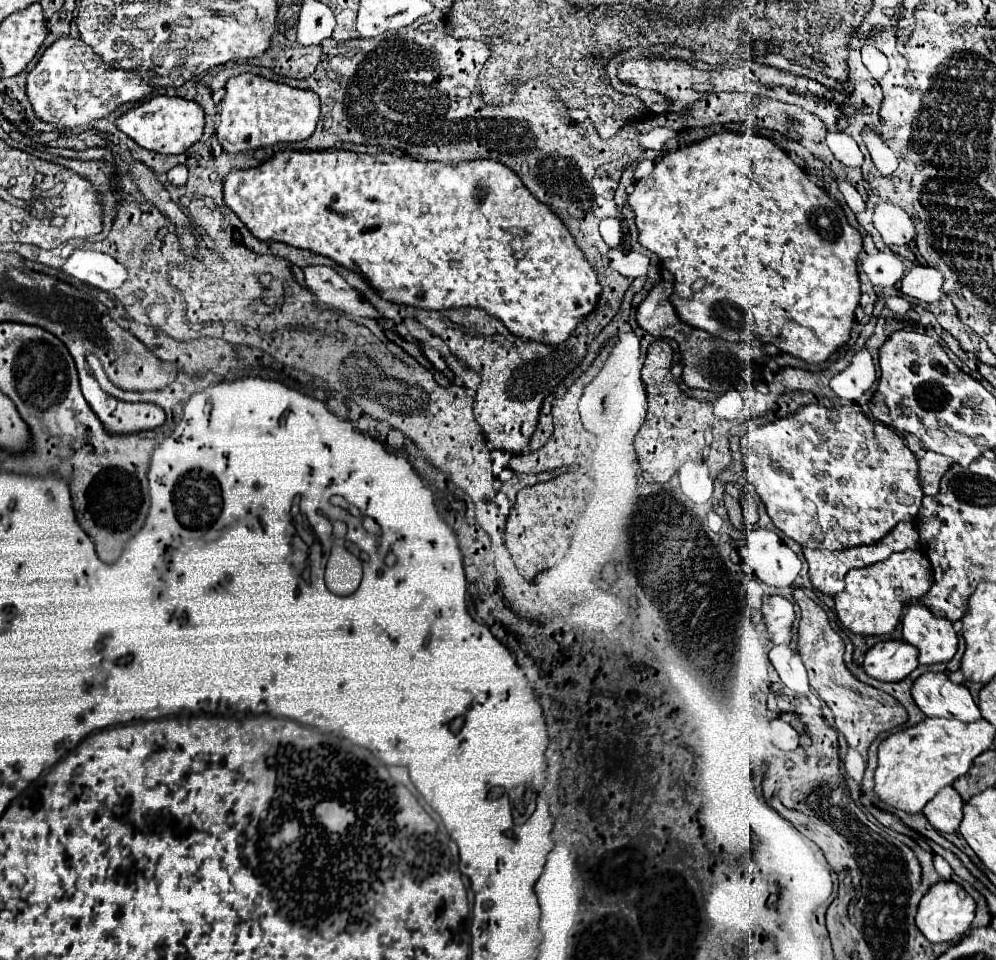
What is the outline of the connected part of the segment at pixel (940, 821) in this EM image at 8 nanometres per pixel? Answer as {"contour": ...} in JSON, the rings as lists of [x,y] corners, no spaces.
{"contour":[[[948,785],[926,803],[922,813],[940,833],[954,833],[958,831],[958,825],[962,821],[962,805],[964,801],[958,795],[958,791],[952,785]]]}

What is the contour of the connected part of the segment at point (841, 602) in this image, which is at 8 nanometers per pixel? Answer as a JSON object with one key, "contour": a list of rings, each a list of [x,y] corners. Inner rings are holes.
{"contour":[[[920,551],[892,553],[886,561],[852,569],[846,575],[846,587],[834,597],[838,619],[846,629],[860,635],[886,635],[902,615],[902,603],[910,597],[922,597],[932,587],[930,563]]]}

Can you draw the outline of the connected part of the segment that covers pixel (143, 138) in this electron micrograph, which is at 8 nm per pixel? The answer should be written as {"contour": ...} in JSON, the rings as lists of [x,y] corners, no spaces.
{"contour":[[[154,95],[152,99],[122,115],[116,125],[120,131],[124,131],[130,139],[134,139],[140,147],[148,151],[162,155],[178,155],[202,137],[204,111],[196,101],[186,101],[178,95]]]}

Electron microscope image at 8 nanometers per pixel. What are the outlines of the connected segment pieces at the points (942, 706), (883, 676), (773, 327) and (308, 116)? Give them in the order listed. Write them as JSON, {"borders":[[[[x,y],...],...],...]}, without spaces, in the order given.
{"borders":[[[[924,673],[912,685],[912,697],[926,717],[946,717],[964,723],[976,721],[980,709],[964,685],[956,685],[944,673]]],[[[882,641],[866,651],[862,667],[878,681],[900,681],[918,667],[918,649],[906,641]]],[[[746,131],[742,135],[716,133],[688,147],[670,151],[662,157],[662,161],[656,163],[654,173],[650,177],[636,181],[634,193],[628,197],[628,207],[636,215],[638,243],[644,249],[656,253],[662,259],[662,265],[674,275],[672,305],[682,321],[690,323],[692,327],[710,331],[712,335],[718,335],[720,339],[726,341],[760,339],[808,363],[826,361],[832,353],[836,353],[838,347],[842,347],[848,341],[854,321],[854,309],[858,307],[860,301],[860,279],[856,267],[858,267],[858,255],[862,251],[862,237],[854,227],[850,227],[842,207],[836,205],[836,201],[824,189],[814,185],[808,179],[808,175],[790,159],[790,155],[770,139],[758,137],[752,131]]],[[[244,73],[244,75],[228,79],[228,83],[226,83],[226,97],[222,99],[220,125],[216,129],[216,135],[226,153],[244,153],[244,151],[254,151],[254,149],[276,145],[276,143],[304,141],[314,133],[318,117],[320,117],[320,99],[314,91],[296,89],[296,87],[290,87],[284,83],[264,79],[260,75]]]]}

